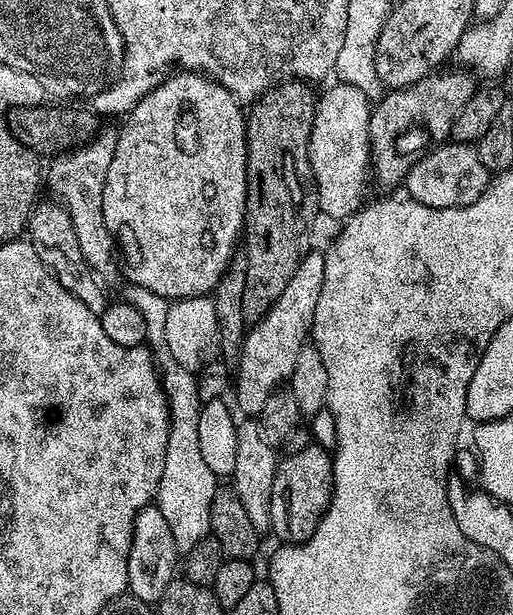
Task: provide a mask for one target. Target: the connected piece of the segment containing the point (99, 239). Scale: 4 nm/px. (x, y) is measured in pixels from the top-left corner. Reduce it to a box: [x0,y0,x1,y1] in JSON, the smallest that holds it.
[45,129,119,272]

